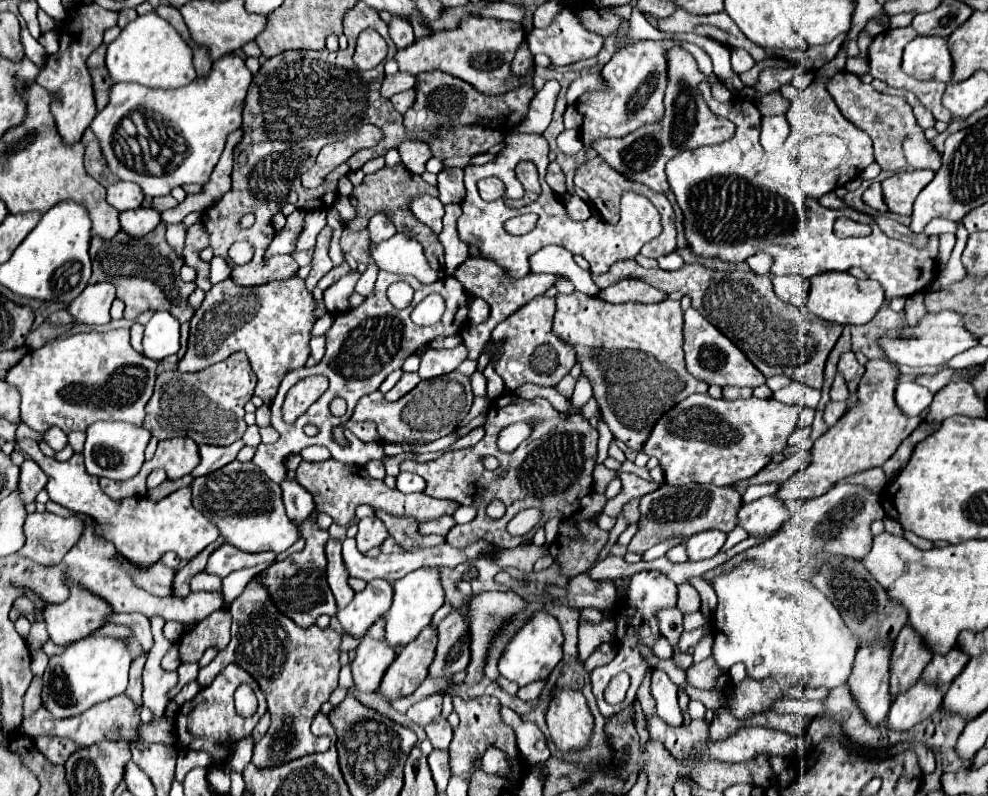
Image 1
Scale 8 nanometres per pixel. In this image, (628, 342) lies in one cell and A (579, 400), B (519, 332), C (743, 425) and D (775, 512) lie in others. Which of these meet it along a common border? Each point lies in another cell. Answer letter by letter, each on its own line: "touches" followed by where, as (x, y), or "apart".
A: touches (590, 383)
B: touches (556, 334)
C: touches (667, 411)
D: apart

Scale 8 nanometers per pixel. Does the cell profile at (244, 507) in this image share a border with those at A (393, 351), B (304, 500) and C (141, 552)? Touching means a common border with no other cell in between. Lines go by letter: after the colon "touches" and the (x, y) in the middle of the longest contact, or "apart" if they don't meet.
A: touches (264, 473)
B: touches (285, 509)
C: touches (202, 513)

